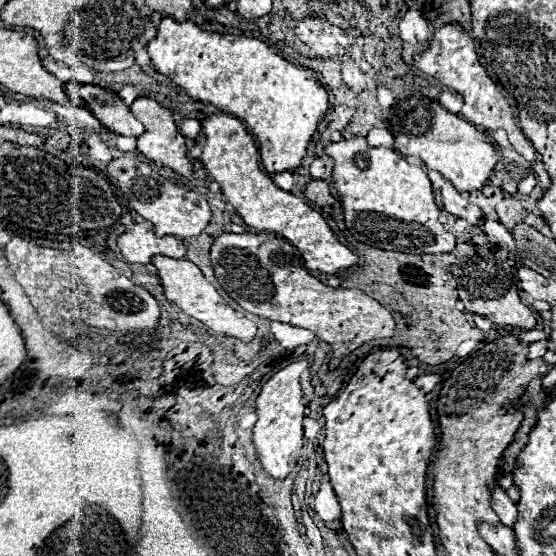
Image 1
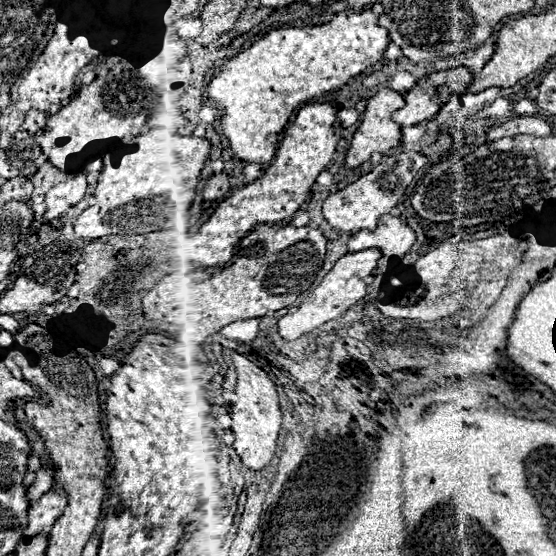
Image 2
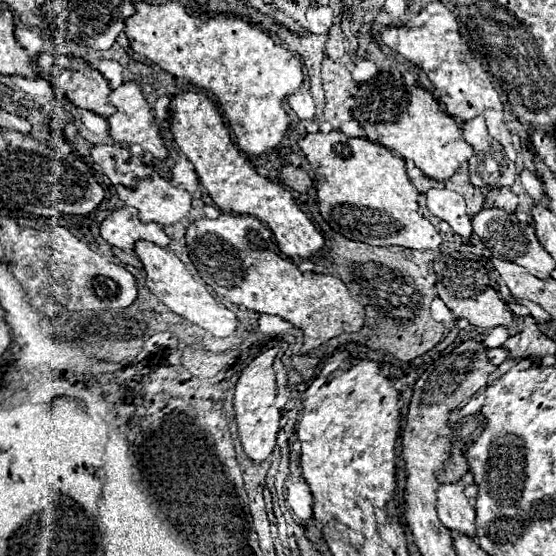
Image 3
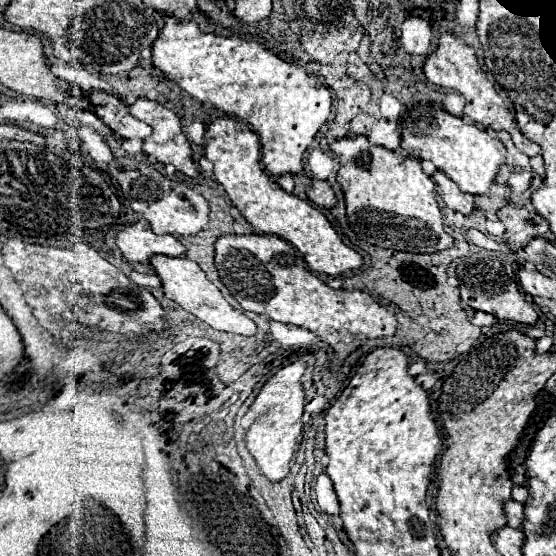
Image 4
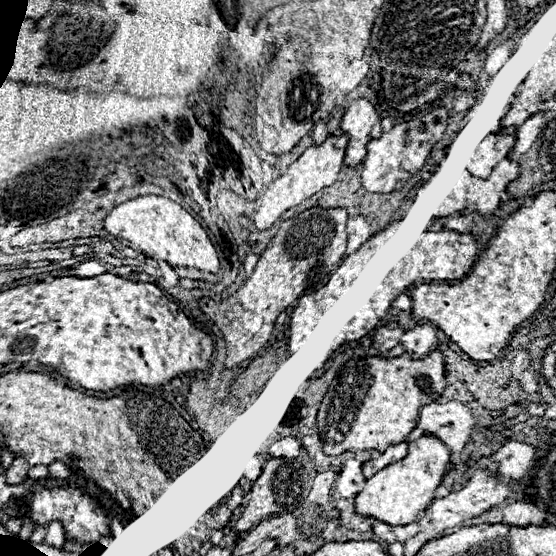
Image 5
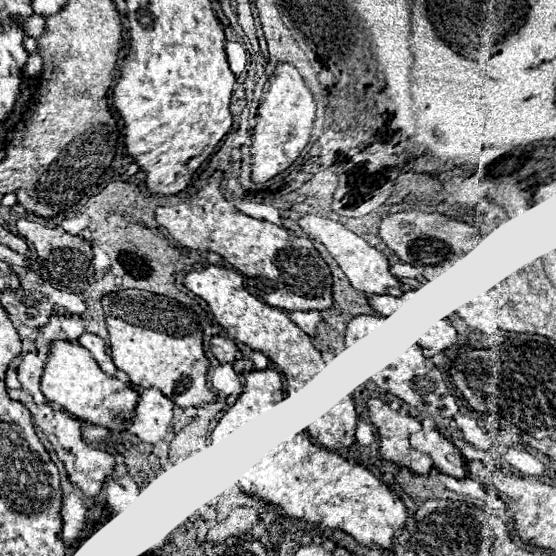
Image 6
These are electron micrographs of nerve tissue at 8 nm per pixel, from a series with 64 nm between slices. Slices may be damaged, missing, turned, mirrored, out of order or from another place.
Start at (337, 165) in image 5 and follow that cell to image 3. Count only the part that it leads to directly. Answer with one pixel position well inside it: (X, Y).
(167, 276)

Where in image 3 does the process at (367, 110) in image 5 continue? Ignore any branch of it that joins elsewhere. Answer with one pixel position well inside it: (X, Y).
(123, 228)

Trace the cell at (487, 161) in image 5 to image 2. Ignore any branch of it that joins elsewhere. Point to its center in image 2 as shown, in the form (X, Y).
(425, 98)

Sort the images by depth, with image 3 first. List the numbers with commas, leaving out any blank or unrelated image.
3, 2, 1, 4, 6, 5

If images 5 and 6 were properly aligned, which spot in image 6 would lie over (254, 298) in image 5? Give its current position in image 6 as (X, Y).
(228, 224)

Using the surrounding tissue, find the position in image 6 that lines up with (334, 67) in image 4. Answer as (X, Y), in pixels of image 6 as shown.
(235, 507)

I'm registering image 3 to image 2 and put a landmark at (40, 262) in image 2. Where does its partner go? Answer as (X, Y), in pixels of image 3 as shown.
(471, 272)

